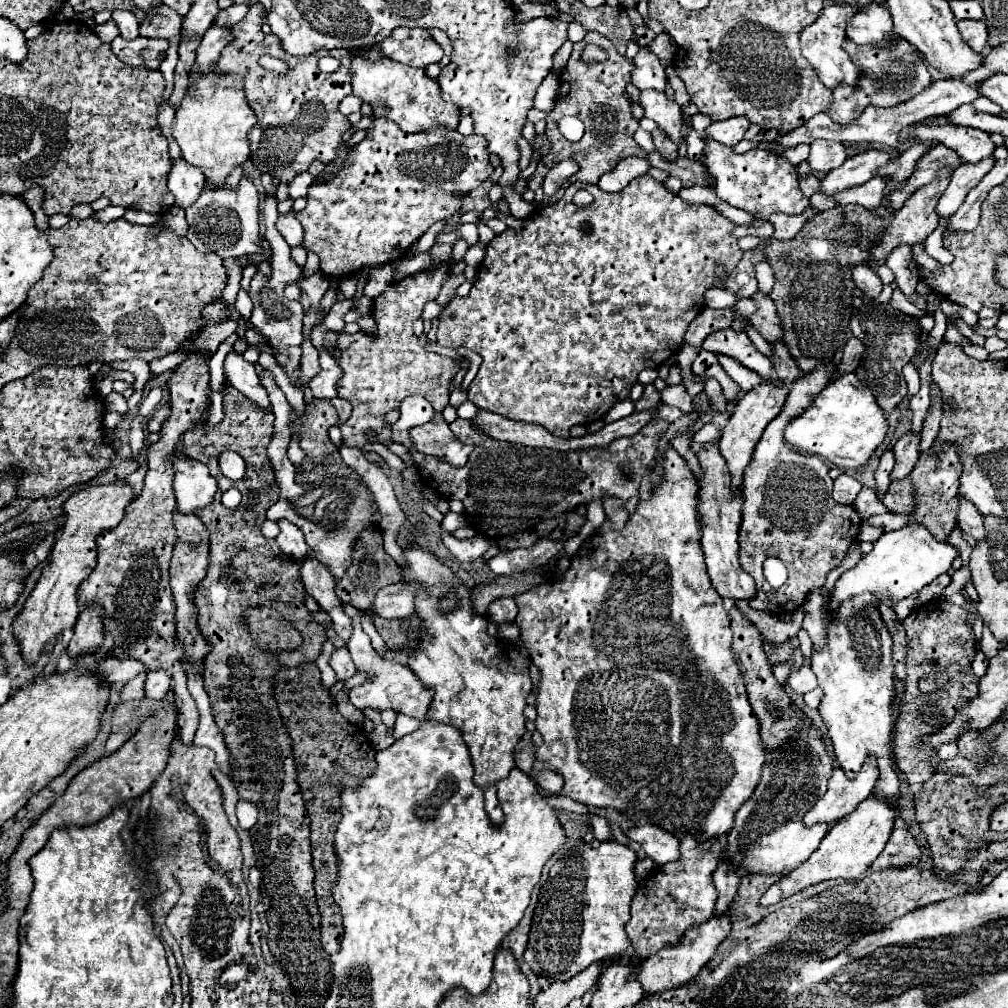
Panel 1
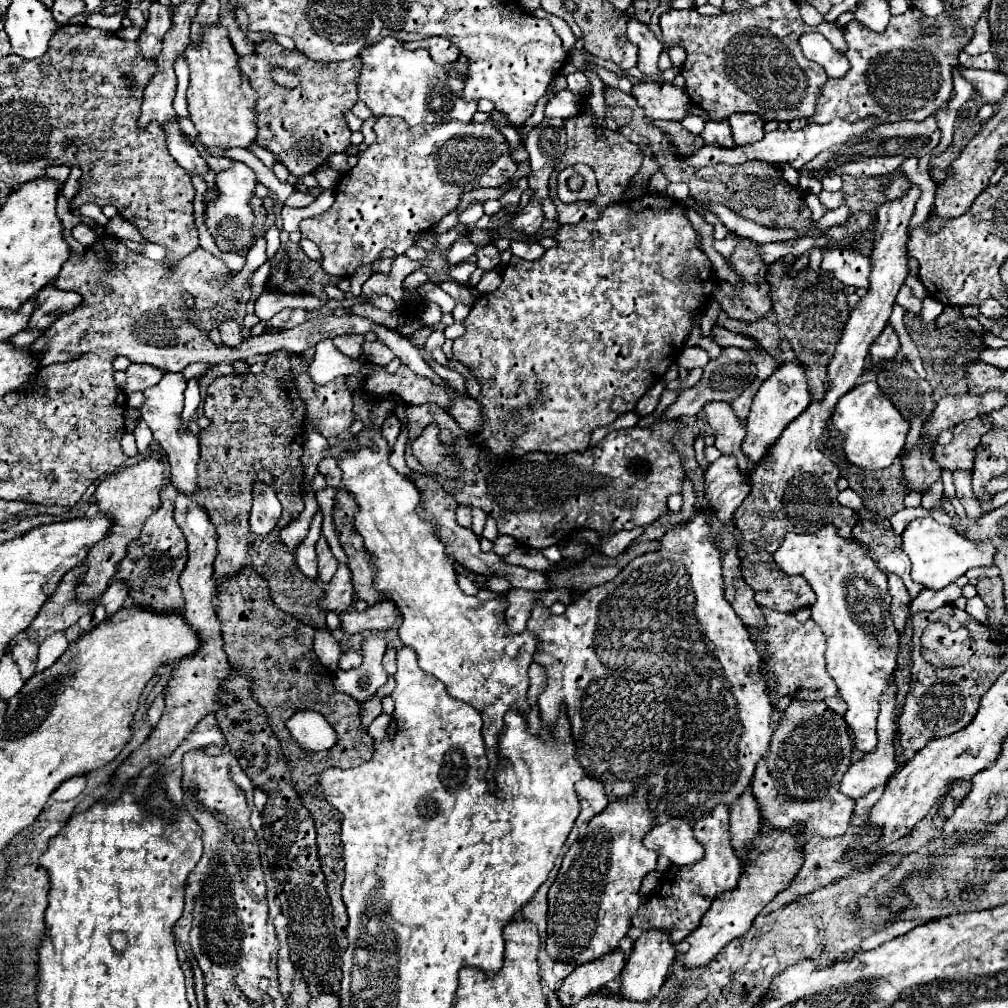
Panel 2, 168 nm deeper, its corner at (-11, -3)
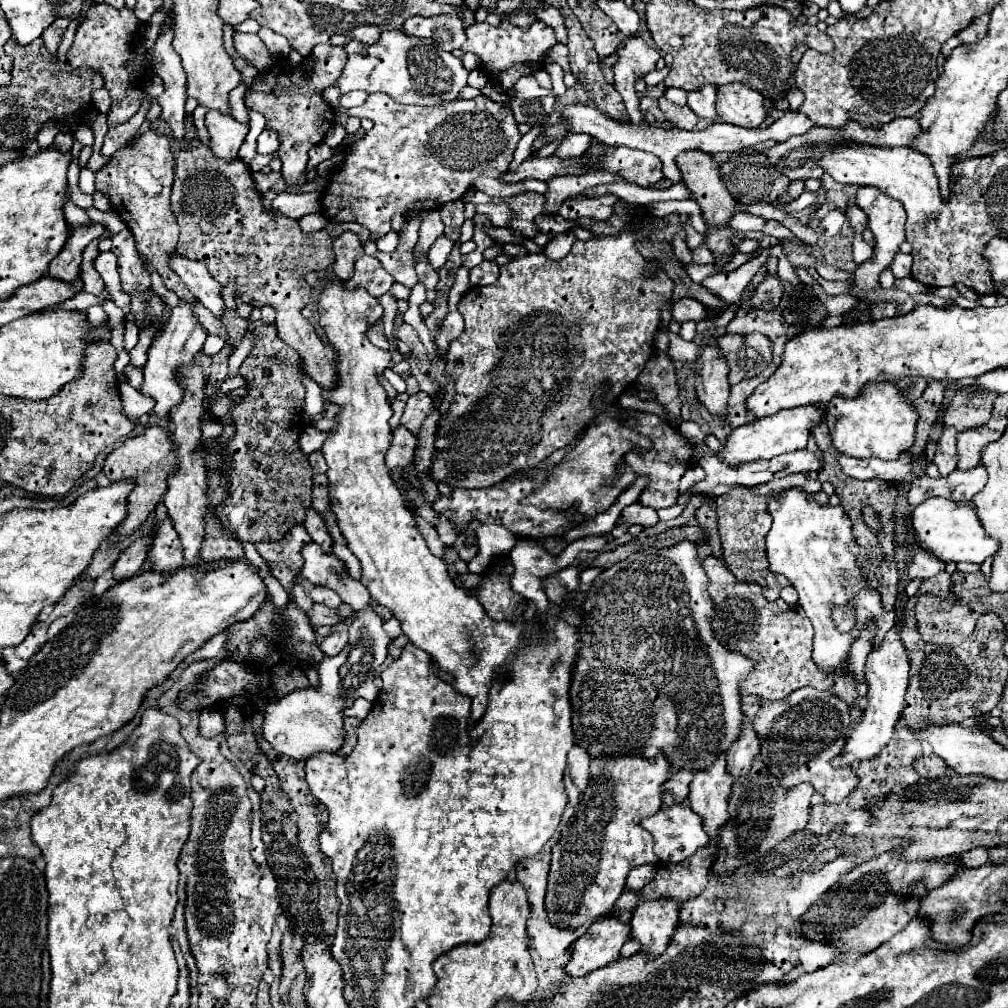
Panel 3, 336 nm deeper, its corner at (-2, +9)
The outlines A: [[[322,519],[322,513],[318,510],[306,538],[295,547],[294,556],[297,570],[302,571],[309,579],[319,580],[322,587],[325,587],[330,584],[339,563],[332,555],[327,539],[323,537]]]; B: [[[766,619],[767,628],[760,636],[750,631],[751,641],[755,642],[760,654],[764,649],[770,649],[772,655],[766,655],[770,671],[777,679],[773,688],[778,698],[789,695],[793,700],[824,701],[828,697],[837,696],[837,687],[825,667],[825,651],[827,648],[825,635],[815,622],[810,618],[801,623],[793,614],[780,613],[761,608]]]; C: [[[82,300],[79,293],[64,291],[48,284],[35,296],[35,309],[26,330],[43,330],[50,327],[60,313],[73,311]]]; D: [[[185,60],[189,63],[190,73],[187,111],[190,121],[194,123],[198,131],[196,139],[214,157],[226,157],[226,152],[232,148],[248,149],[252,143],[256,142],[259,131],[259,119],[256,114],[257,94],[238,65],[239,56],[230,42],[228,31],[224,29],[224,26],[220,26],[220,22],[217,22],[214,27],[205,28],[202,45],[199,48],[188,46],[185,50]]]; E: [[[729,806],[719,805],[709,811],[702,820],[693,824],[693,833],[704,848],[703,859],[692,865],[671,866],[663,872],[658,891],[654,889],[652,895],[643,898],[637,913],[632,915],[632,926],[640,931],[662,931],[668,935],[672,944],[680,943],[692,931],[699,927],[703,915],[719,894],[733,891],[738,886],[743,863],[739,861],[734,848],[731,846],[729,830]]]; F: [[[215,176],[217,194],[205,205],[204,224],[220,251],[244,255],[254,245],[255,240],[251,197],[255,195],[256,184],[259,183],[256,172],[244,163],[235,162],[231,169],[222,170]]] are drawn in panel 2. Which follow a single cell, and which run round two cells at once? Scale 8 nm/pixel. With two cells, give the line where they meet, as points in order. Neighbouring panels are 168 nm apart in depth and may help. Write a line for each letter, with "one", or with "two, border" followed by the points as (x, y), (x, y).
A: two, border (322, 536), (314, 545), (319, 579)
B: one
C: one
D: one
E: one
F: one

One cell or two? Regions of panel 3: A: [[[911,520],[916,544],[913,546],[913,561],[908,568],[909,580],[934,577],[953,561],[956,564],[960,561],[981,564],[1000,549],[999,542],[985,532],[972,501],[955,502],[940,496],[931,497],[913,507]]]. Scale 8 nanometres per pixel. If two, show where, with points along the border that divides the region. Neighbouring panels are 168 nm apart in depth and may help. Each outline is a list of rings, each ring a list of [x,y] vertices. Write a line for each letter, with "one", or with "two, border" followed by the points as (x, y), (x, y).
A: two, border (914, 551), (921, 548), (946, 563)

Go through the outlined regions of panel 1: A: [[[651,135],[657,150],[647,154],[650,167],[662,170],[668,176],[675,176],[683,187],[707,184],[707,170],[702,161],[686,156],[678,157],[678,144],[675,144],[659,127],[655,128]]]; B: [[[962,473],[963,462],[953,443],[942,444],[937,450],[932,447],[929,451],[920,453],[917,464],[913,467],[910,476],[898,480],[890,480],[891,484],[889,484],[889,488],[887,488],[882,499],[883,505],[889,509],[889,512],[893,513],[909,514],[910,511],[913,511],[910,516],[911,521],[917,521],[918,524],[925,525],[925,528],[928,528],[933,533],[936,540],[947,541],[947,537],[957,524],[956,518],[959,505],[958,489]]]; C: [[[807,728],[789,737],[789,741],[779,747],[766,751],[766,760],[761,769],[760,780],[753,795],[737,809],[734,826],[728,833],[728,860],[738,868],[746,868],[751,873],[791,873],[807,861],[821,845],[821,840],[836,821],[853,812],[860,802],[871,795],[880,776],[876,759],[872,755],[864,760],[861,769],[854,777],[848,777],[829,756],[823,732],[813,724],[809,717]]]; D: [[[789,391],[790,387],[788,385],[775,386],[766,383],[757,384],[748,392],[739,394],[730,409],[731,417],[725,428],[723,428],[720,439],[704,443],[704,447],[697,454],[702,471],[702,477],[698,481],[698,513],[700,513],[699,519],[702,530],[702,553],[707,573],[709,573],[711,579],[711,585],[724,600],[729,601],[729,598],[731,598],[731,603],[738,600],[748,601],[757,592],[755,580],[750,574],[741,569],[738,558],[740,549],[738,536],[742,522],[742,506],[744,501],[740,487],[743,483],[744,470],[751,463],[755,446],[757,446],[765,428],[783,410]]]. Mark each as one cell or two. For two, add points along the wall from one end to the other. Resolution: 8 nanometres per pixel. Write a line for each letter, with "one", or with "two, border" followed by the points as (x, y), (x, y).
A: two, border (655, 151), (658, 151), (667, 159), (678, 157)
B: two, border (910, 476), (914, 488), (913, 511)
C: two, border (835, 764), (825, 791), (803, 816), (807, 826), (819, 822), (826, 822), (830, 826)
D: two, border (718, 441), (717, 447), (728, 467), (731, 485), (739, 489)

